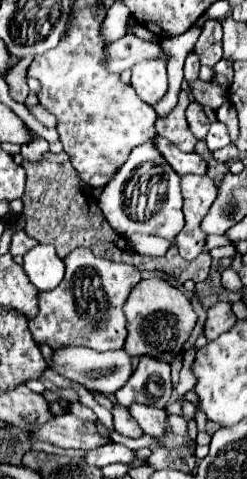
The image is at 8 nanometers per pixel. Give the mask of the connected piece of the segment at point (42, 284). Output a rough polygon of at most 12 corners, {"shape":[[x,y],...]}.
{"shape":[[37,245],[23,259],[29,281],[51,291],[63,281],[53,245]]}

